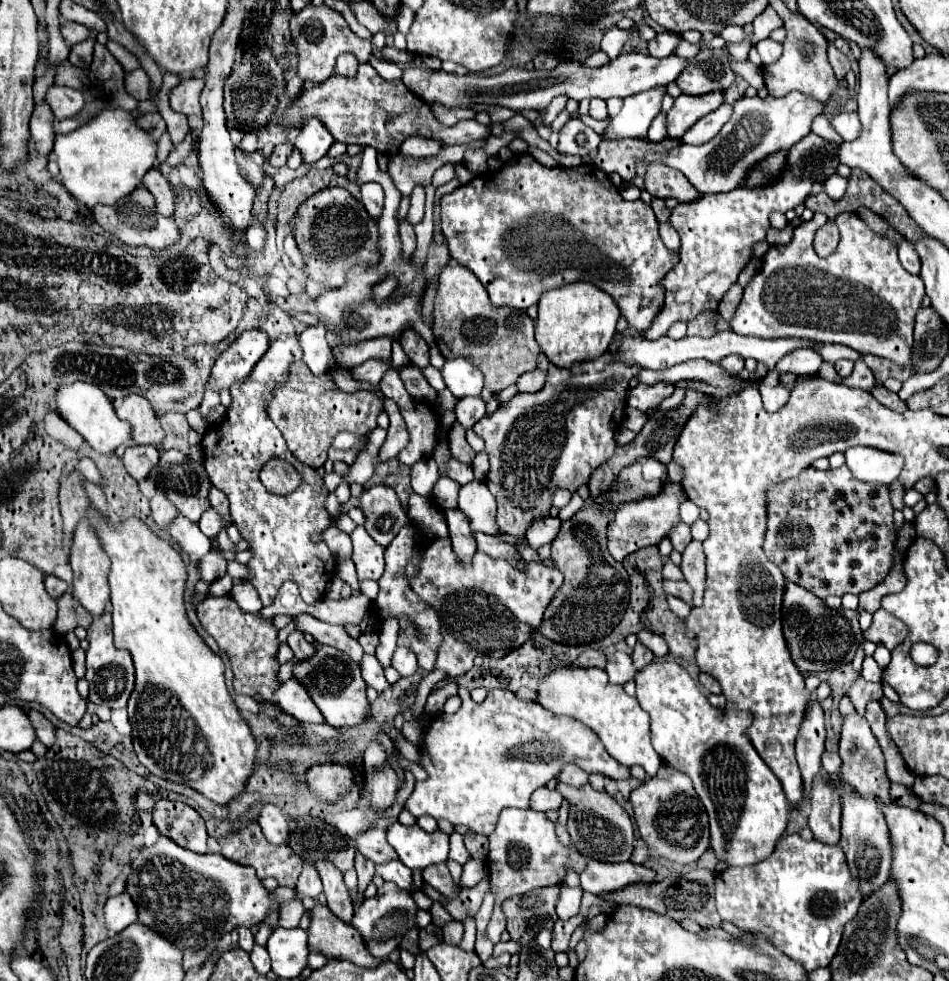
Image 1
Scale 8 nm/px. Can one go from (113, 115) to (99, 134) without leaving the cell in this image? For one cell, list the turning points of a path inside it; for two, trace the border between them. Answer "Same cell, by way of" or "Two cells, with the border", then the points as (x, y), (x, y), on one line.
Same cell, by way of (108, 125)

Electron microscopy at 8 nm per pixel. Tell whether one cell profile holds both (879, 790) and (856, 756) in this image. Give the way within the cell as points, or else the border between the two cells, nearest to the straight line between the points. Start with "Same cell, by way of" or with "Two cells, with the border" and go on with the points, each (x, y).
Same cell, by way of (865, 776)

